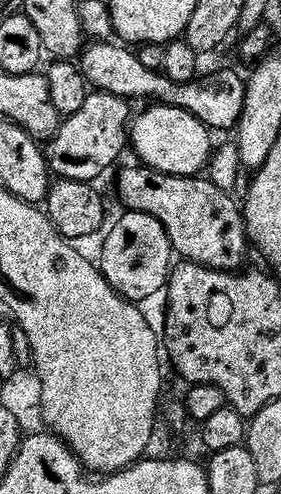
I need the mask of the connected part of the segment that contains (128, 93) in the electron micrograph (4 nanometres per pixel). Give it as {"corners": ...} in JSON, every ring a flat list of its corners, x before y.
{"corners":[[93,43,90,46,90,49,88,46,80,54,79,64,94,90,119,95,126,99,153,97,149,99,163,105,174,105,180,109,186,109,210,131,218,131,217,129,233,131,240,123,245,102,246,78,240,77,235,70,217,69,214,73,207,74,206,77,201,75,185,85,177,85,169,81,163,72,152,70,151,67,143,67,132,48,122,47,117,43]]}

